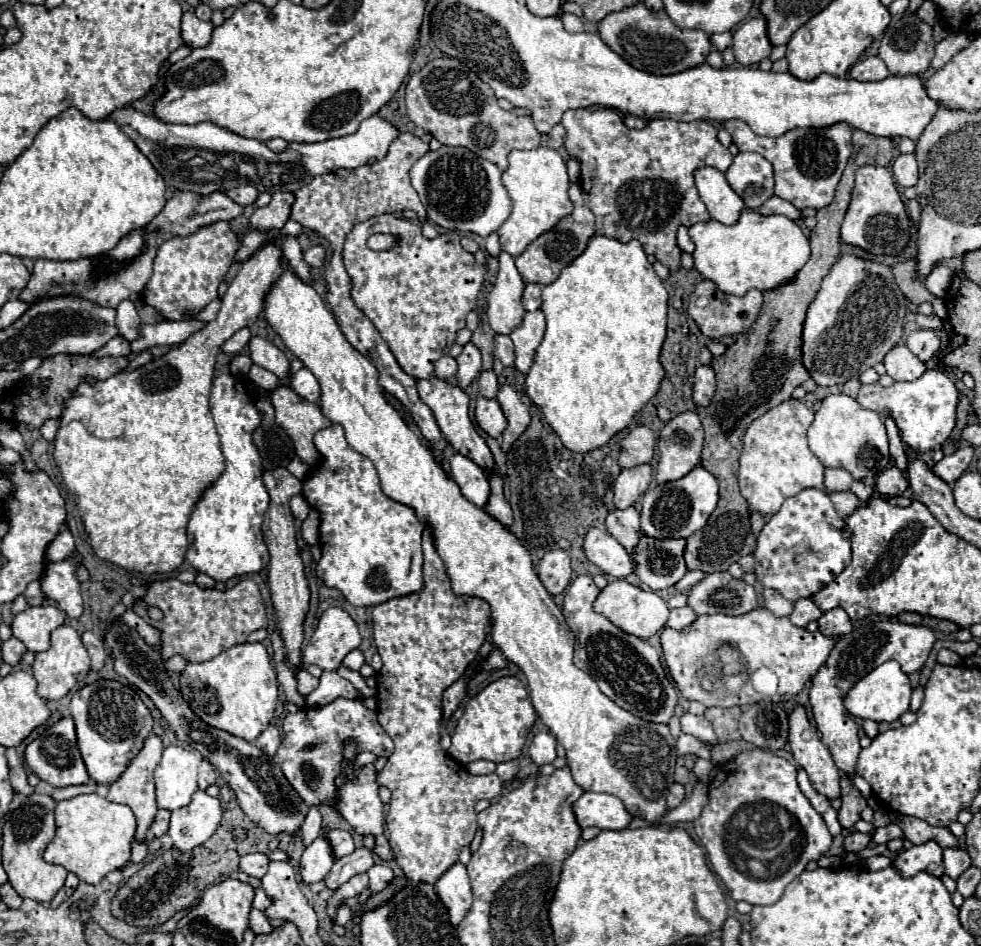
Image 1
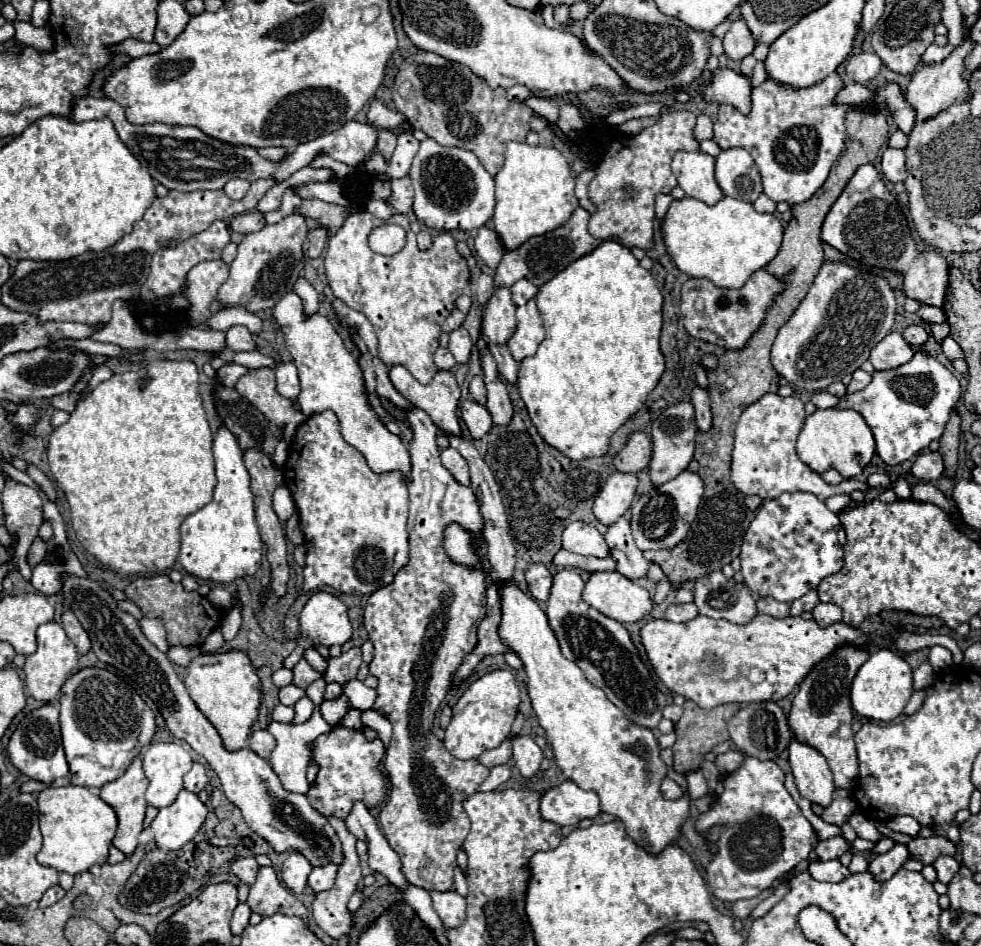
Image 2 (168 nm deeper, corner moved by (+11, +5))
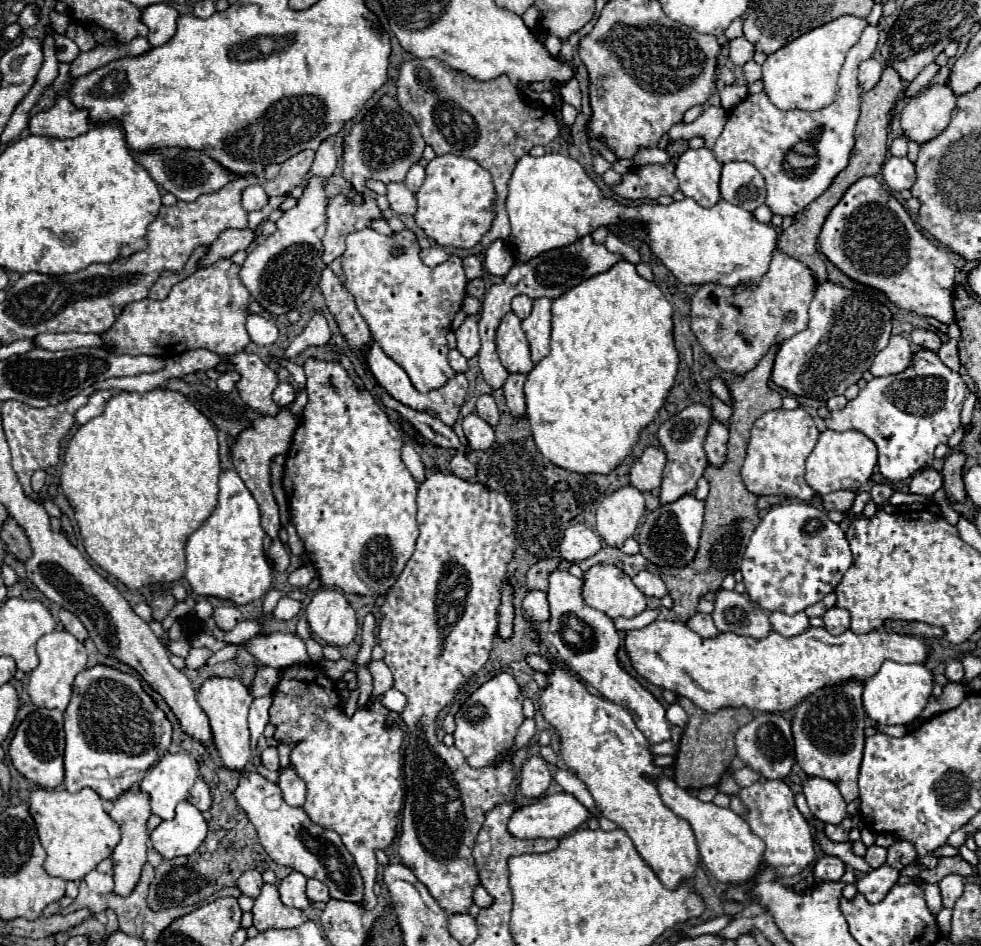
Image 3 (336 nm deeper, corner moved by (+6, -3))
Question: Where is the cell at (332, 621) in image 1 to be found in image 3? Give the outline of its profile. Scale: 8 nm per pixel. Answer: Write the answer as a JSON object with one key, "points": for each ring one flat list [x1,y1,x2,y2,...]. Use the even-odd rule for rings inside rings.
{"points":[[336,589,316,591,306,607,306,619,310,629,328,645,348,645,356,637,356,611]]}

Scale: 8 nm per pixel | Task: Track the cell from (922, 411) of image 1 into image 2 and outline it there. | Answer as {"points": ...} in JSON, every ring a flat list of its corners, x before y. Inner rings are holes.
{"points":[[917,351,909,363,897,369,875,371,873,381,865,389,847,395,837,407,861,413,875,435,877,455,887,465,897,465,929,447,933,439,941,437,959,395,961,387,957,377,925,351]]}

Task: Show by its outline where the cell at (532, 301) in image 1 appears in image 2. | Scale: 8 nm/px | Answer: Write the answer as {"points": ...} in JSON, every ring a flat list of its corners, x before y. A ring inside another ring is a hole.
{"points":[[521,279,521,281,517,281,517,283,511,287,511,293,513,293,513,303,515,303,515,305,525,305,529,299,535,297,537,287,535,287,531,281]]}

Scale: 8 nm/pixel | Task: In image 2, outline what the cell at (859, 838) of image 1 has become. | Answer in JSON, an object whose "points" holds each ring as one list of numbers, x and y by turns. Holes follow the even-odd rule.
{"points":[[831,837,831,839,823,839,819,841,819,845,815,847,817,855,821,861,829,861,829,859,839,859,845,851,849,849,849,843,843,837]]}

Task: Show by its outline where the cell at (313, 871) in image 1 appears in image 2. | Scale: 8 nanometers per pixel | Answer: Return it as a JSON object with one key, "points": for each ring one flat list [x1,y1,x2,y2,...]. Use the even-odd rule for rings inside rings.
{"points":[[291,851,283,863,281,879,293,893,303,893,311,869,313,869,313,865,299,851]]}

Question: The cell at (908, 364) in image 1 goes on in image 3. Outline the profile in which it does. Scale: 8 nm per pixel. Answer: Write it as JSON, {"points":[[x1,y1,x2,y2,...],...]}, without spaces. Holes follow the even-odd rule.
{"points":[[892,335,890,343,874,357,870,365,870,373,874,377,886,377,902,373,912,361,912,347,910,341,902,335]]}

